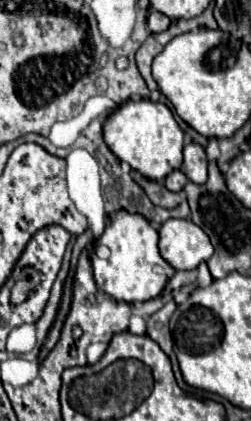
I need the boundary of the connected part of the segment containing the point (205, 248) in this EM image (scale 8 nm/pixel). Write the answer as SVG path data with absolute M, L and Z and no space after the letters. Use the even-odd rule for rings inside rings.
M168 219L162 223L158 235L160 255L180 271L196 269L214 253L208 235L190 219Z

